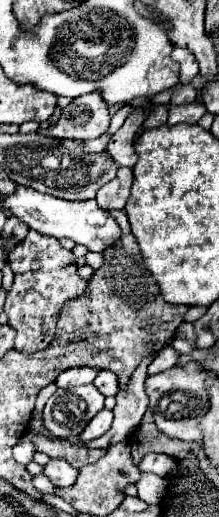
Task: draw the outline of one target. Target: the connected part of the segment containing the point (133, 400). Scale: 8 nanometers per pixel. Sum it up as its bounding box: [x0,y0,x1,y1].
[87,354,156,448]

